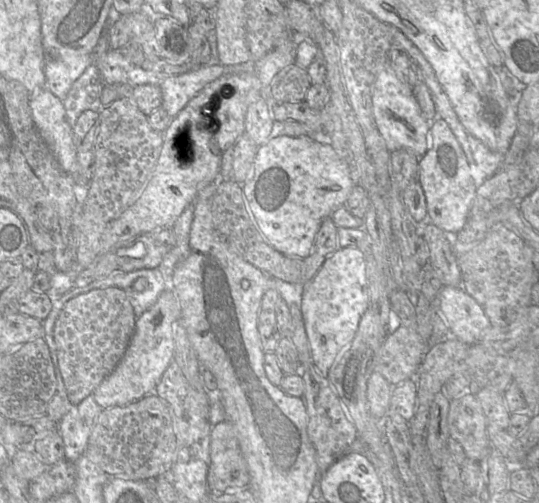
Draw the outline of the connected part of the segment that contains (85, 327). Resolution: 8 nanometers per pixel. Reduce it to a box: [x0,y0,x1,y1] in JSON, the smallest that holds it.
[54,287,136,405]

